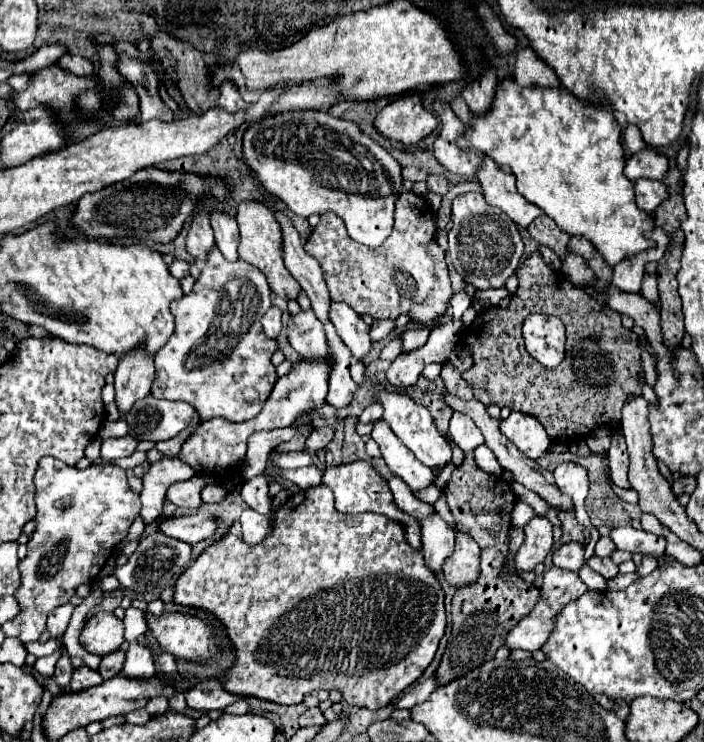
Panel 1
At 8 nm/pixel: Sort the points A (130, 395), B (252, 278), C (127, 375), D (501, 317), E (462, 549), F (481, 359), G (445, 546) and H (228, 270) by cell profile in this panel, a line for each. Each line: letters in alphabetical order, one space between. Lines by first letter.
A C
B H
D F
E
G

